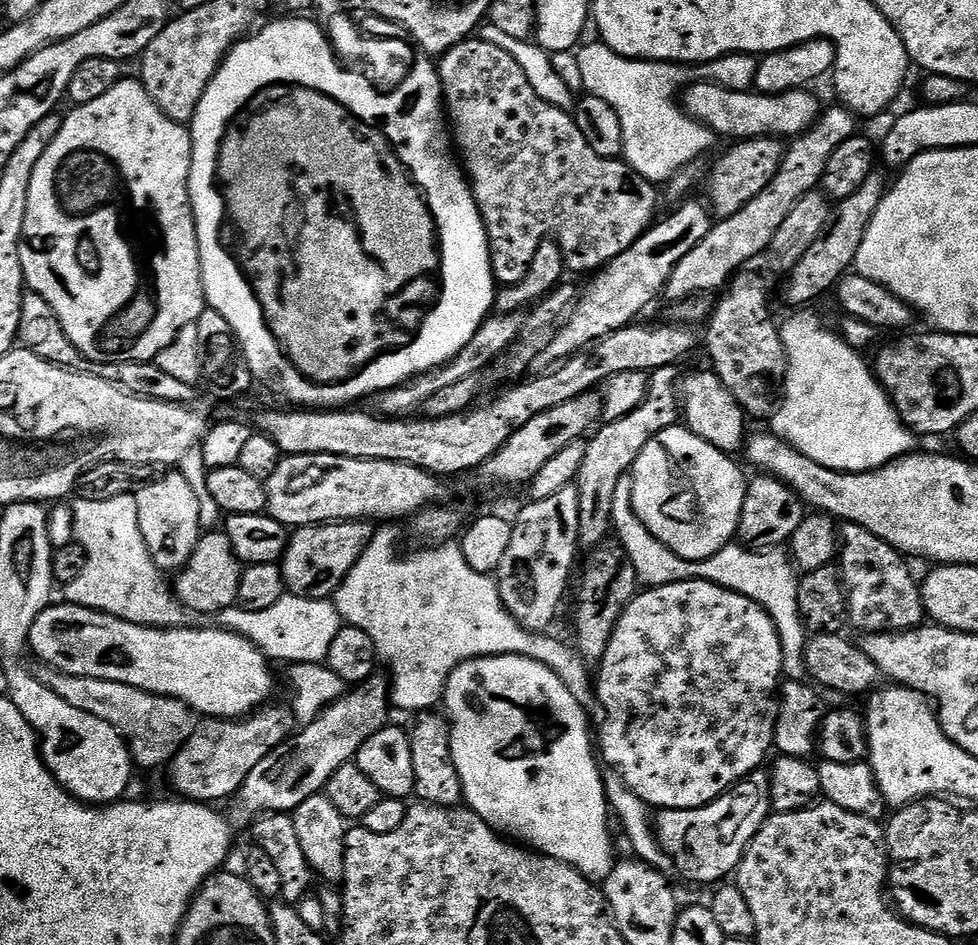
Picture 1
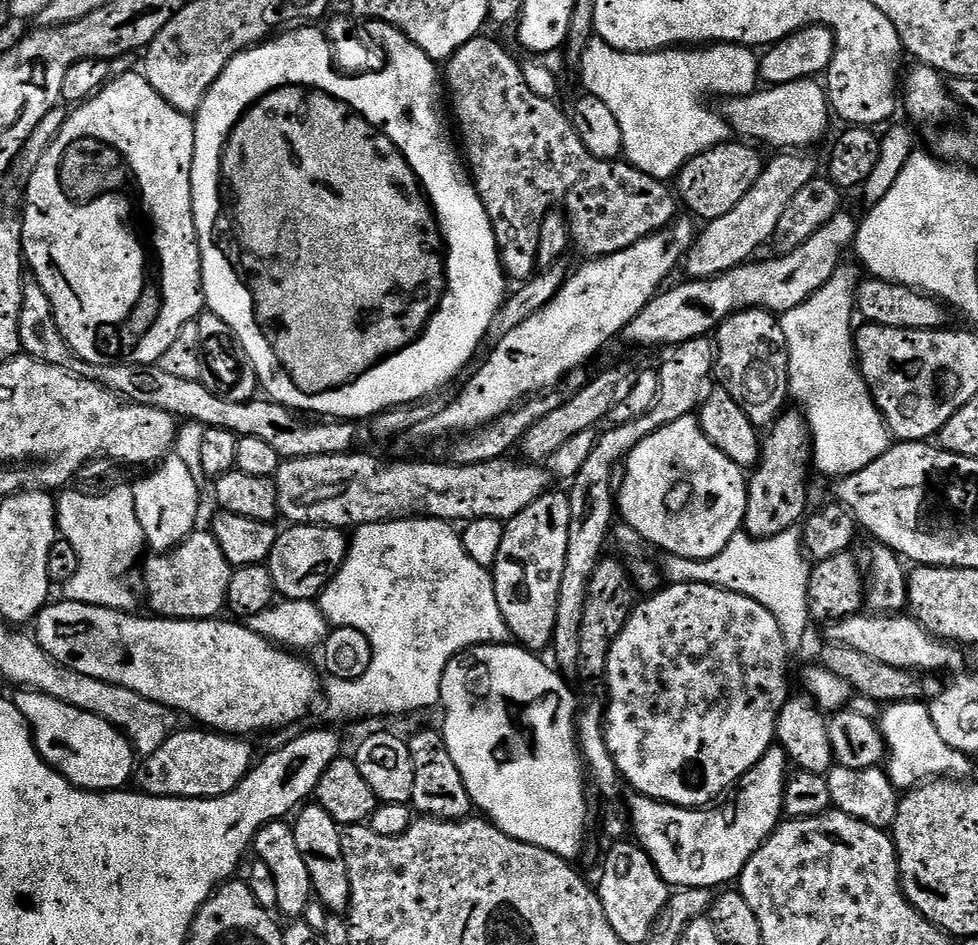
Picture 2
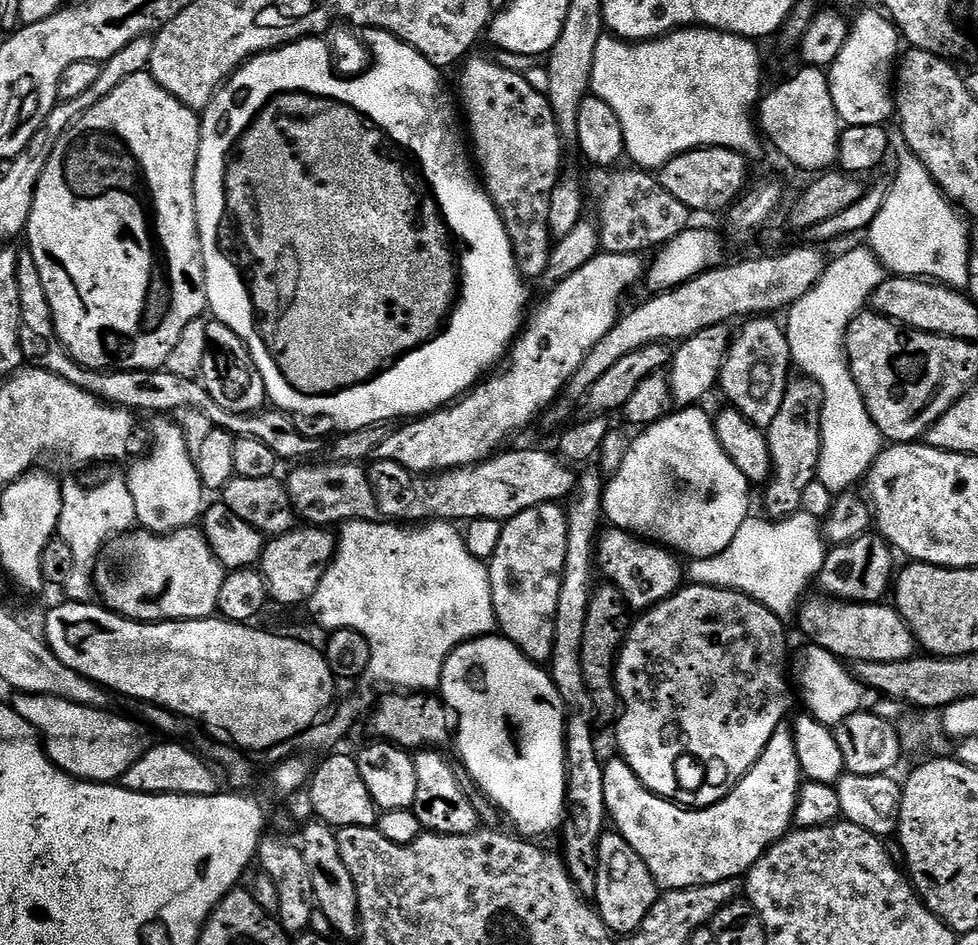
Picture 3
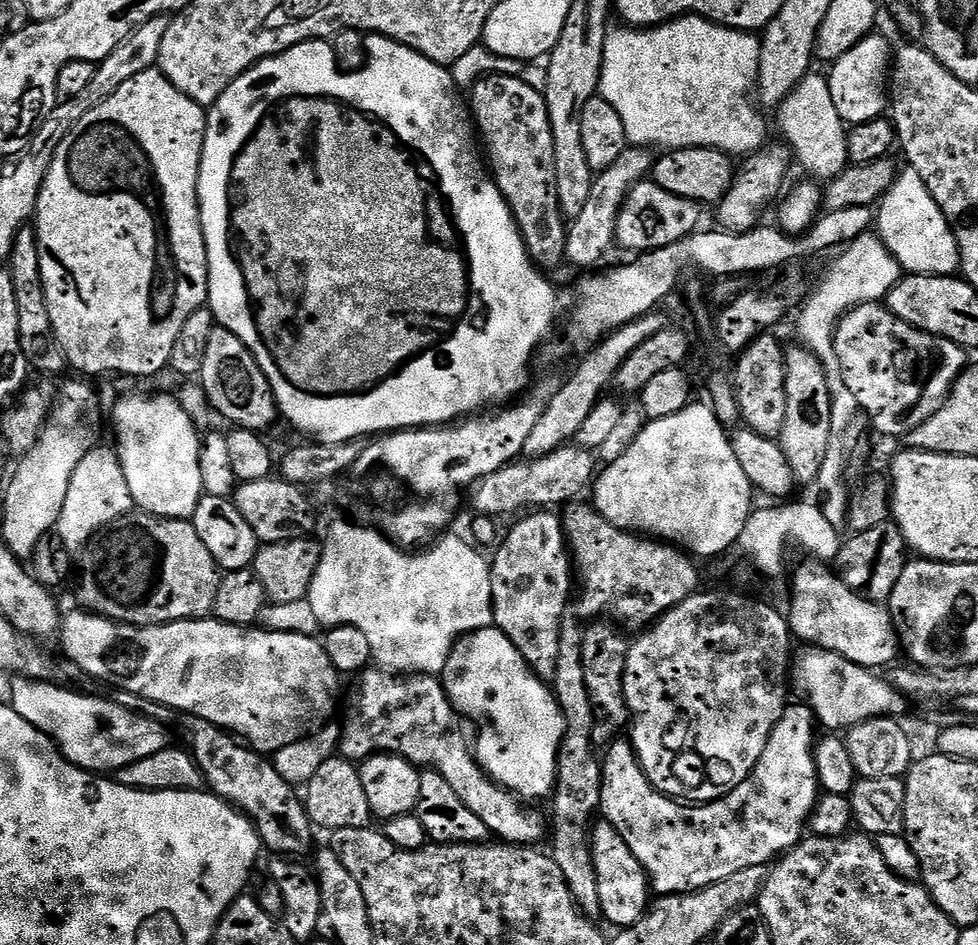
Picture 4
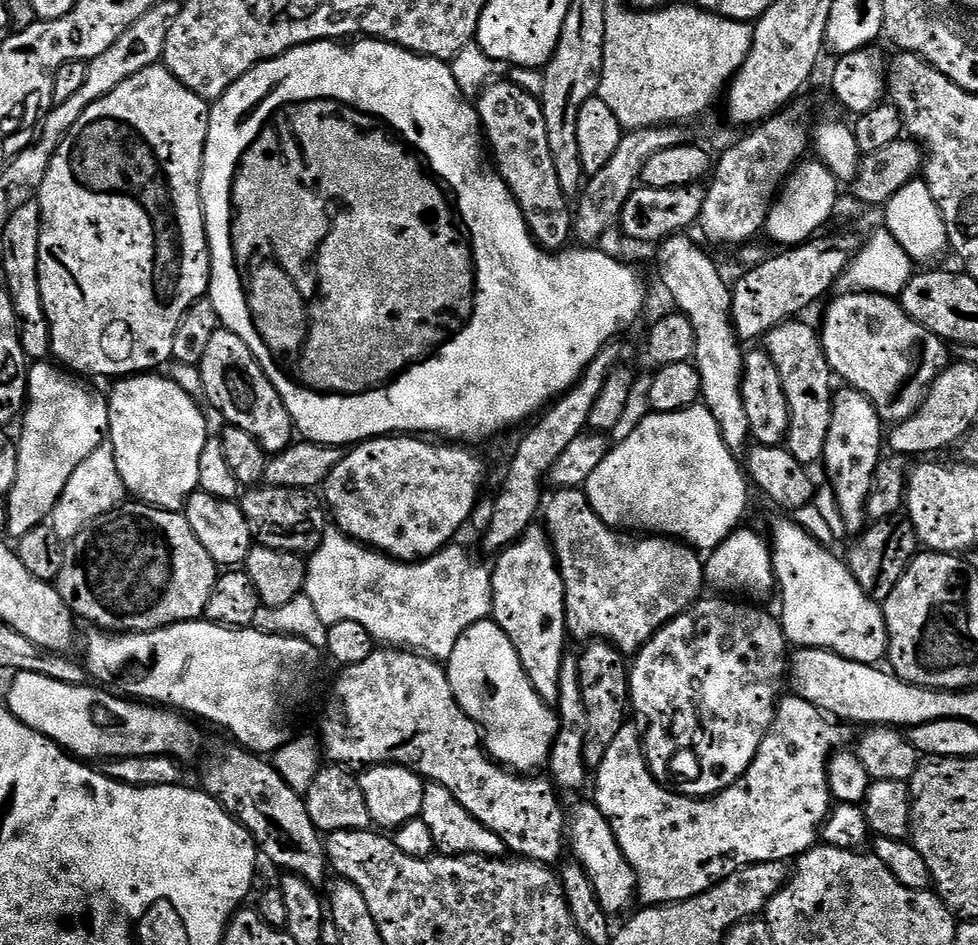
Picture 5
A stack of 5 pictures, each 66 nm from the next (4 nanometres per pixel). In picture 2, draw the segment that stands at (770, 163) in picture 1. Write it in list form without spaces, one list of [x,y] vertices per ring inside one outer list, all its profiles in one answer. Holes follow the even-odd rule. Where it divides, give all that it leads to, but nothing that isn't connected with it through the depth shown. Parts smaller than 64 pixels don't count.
[[[748,142],[716,145],[682,165],[674,177],[674,192],[679,203],[683,207],[685,204],[697,221],[707,222],[722,218],[722,214],[730,214],[730,210],[734,210],[734,206],[738,206],[738,202],[742,202],[743,196],[750,191],[750,186],[758,182],[758,174],[762,174],[766,160],[760,157],[758,149],[751,146],[756,147]]]

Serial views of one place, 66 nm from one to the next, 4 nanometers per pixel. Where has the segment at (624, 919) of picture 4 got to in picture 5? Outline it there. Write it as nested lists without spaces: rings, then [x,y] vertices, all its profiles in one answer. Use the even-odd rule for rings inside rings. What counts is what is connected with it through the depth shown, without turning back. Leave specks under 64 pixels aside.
[[[588,802],[576,812],[572,820],[572,852],[575,859],[586,870],[594,890],[598,894],[598,902],[602,910],[609,914],[627,913],[633,907],[632,899],[637,899],[636,872],[630,866],[626,854],[618,846],[614,838],[614,830],[610,822],[600,813],[595,803]]]

